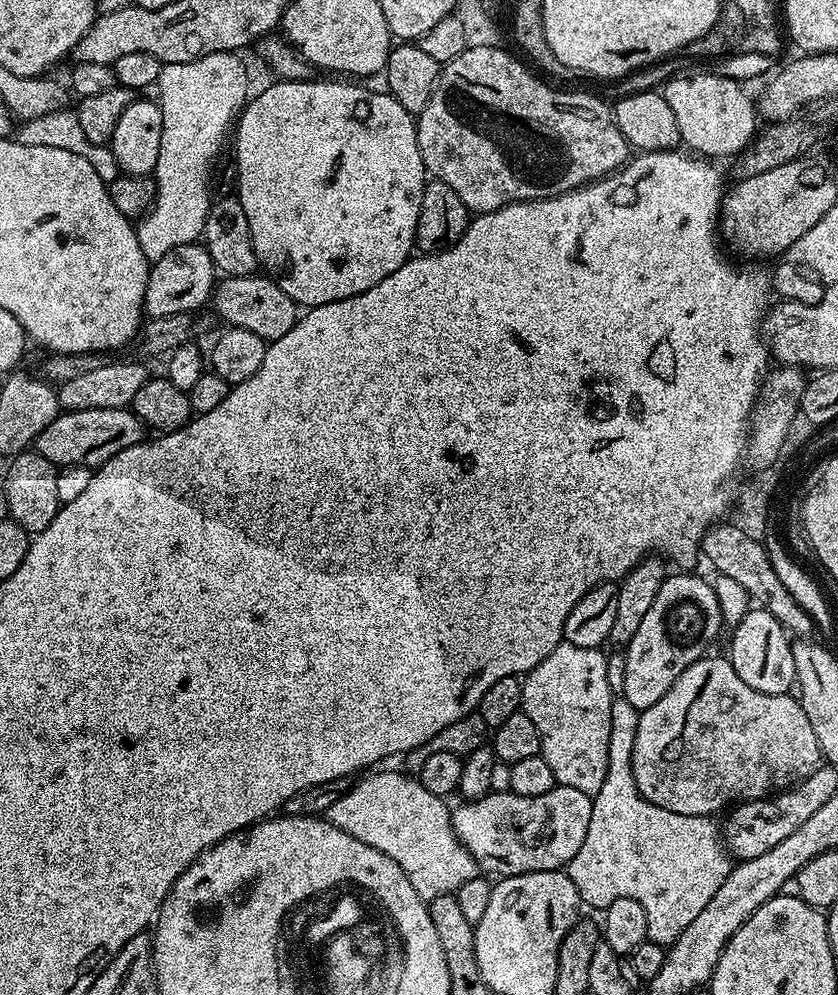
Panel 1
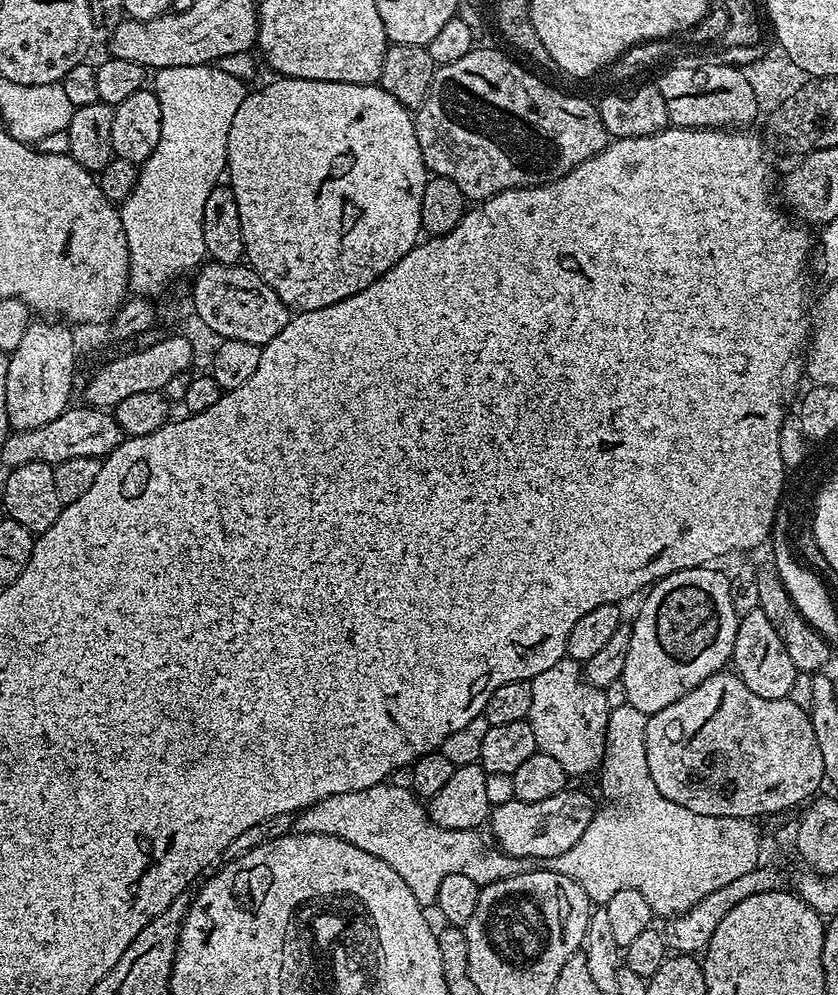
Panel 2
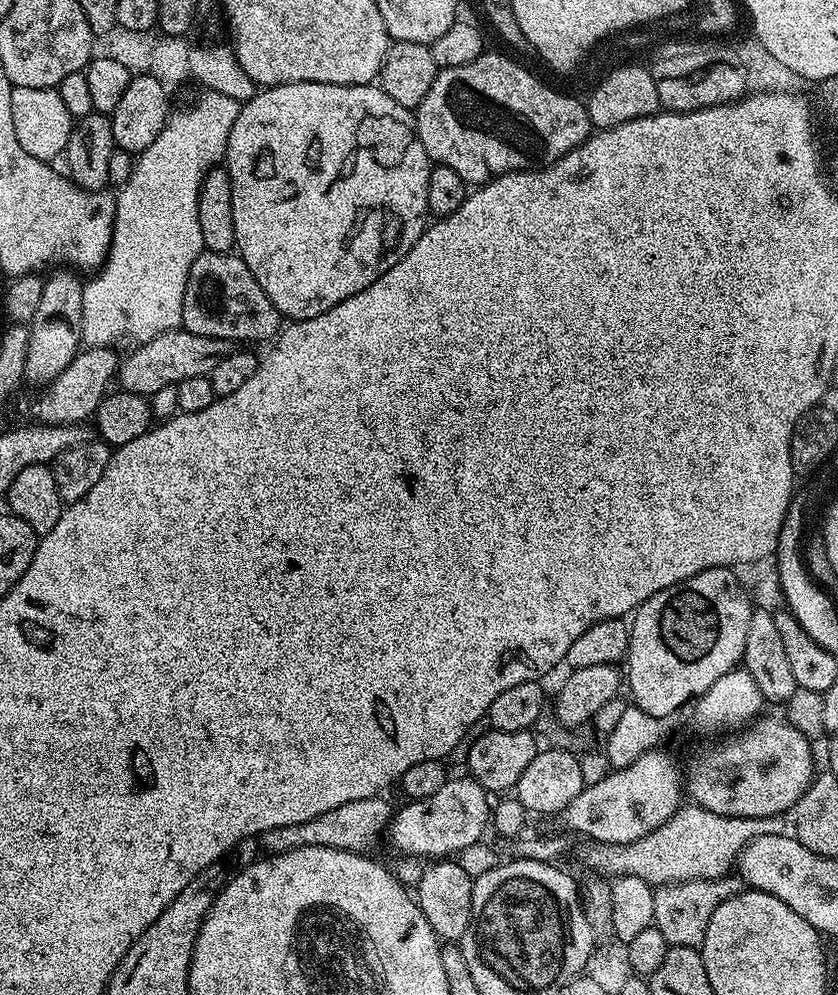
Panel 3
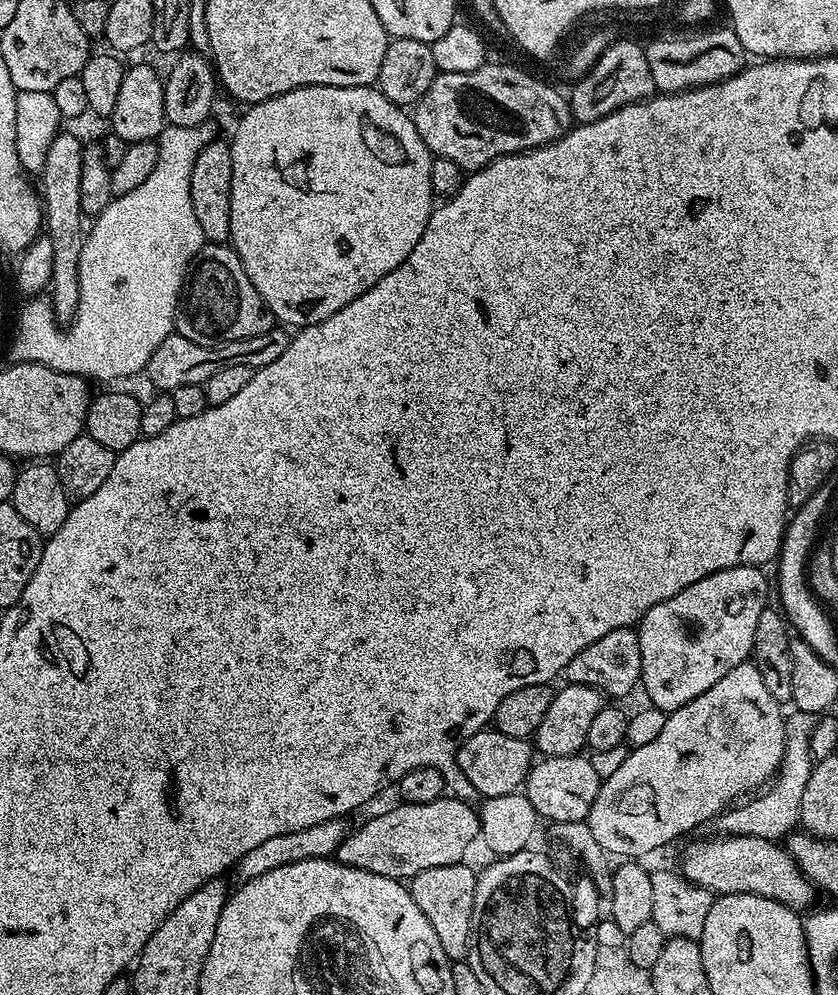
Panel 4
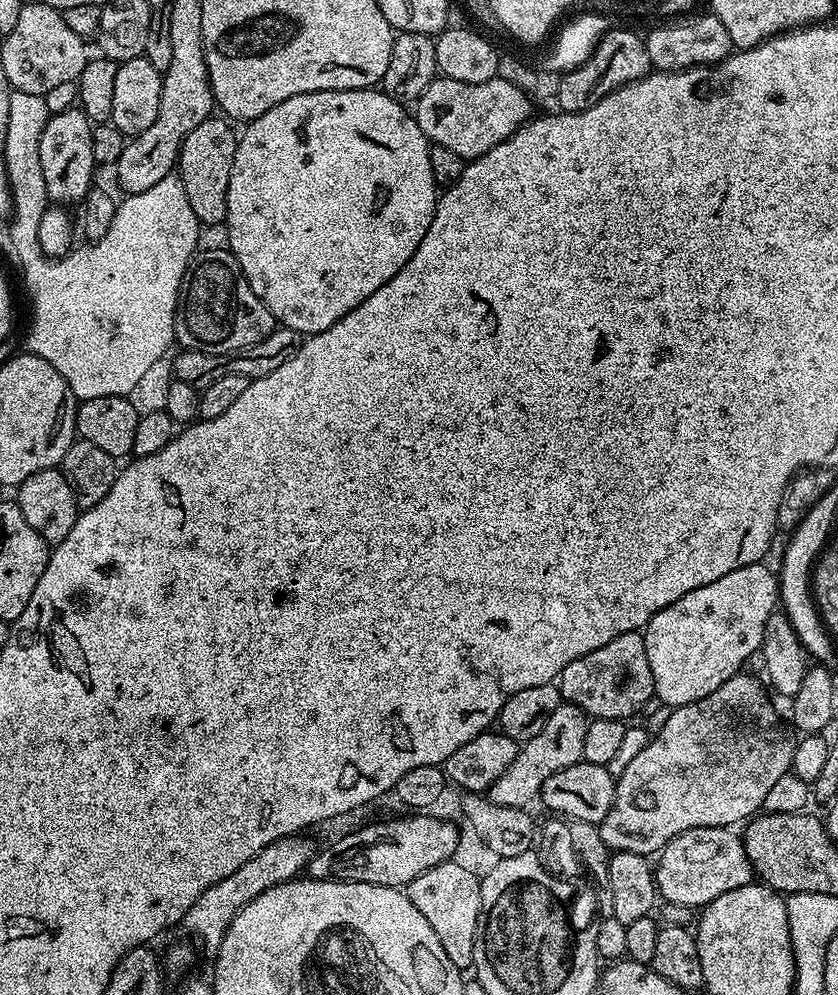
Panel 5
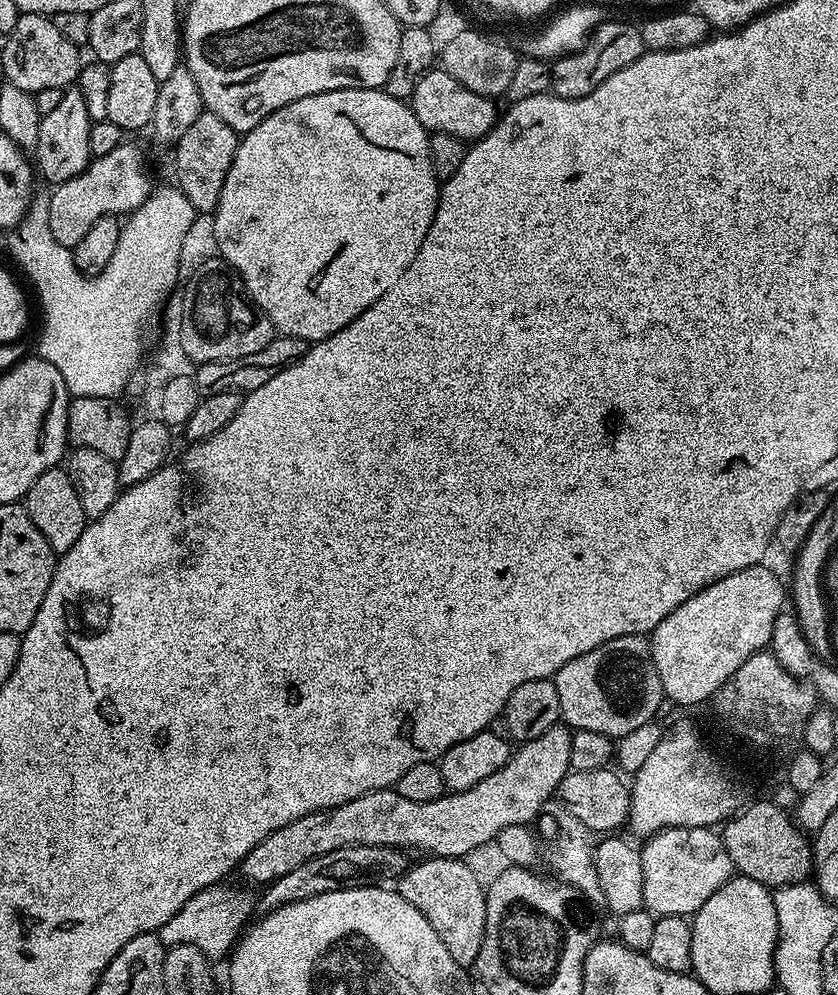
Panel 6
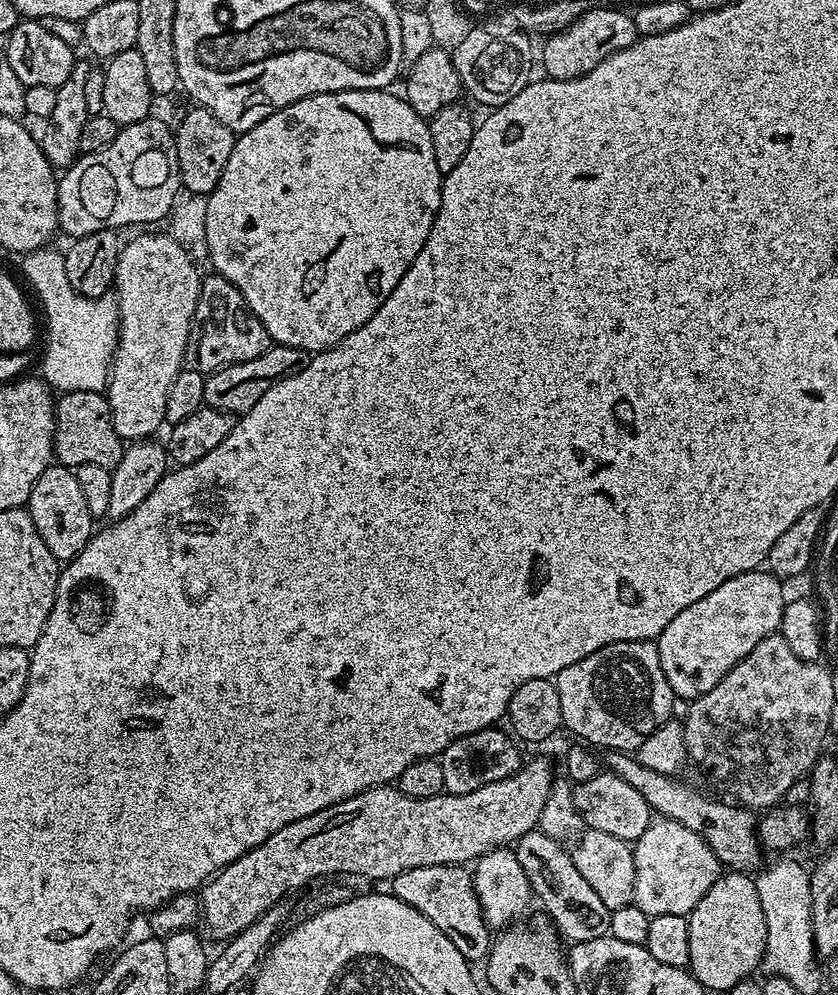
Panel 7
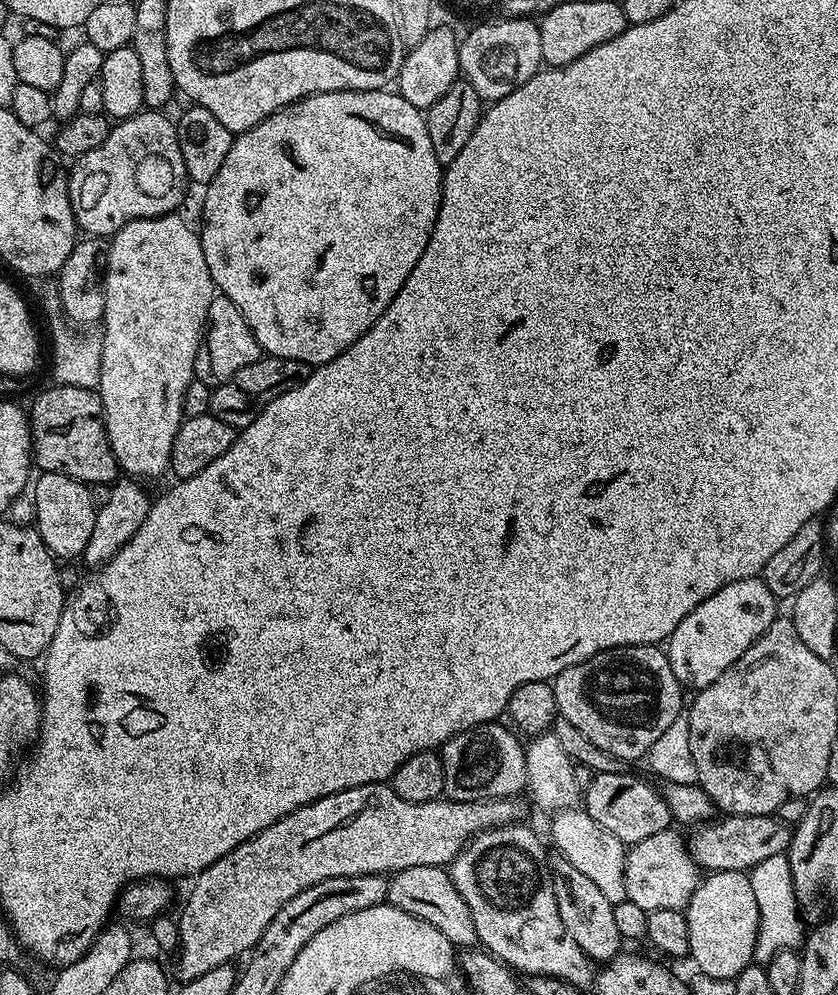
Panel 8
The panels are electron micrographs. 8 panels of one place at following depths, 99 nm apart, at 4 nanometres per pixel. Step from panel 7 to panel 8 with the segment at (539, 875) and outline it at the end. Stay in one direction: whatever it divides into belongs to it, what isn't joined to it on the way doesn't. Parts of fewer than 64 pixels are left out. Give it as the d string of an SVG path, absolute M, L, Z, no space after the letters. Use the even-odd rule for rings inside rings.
M562 858L551 861L552 889L554 898L558 898L558 914L562 914L562 926L578 942L578 946L594 962L607 962L621 951L622 941L618 934L618 925L614 922L613 904L598 891L598 886L585 878L579 870L574 870L570 862Z

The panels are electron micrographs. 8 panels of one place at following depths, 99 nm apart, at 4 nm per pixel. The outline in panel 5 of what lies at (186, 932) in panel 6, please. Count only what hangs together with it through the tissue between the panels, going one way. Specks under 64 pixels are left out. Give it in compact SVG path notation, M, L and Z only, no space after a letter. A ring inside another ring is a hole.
M297 834L270 842L270 846L266 846L257 856L250 858L250 862L242 862L242 866L238 866L238 870L234 870L230 878L214 882L214 886L206 889L198 898L198 902L190 906L183 918L182 928L185 928L208 954L215 954L222 946L226 930L230 930L230 922L234 922L234 918L247 904L254 902L254 898L258 898L258 894L262 894L268 888L297 879L307 869L309 862L316 857L318 844L307 840L306 837L307 835Z

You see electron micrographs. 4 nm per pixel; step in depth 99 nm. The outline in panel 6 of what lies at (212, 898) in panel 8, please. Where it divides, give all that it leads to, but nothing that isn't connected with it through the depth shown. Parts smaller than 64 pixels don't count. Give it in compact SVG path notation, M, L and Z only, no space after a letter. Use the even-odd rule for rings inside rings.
M557 726L546 730L546 734L538 734L538 738L525 740L519 745L520 748L509 755L506 766L498 770L498 774L490 774L490 778L478 782L465 792L453 792L439 796L434 802L410 802L410 798L402 798L392 788L383 788L377 792L368 792L365 796L354 798L337 808L328 808L324 812L306 814L290 826L282 826L282 830L274 830L274 834L267 836L250 854L240 862L239 875L253 880L259 886L267 886L272 881L282 878L282 874L290 874L302 866L302 862L310 862L318 854L330 854L339 848L347 848L354 844L369 844L375 848L395 848L397 850L409 850L424 852L429 857L450 856L453 858L467 857L467 852L480 848L499 837L502 830L519 824L528 826L533 822L536 811L543 809L556 795L556 788L562 782L562 778L571 769L571 740L573 733L567 727Z

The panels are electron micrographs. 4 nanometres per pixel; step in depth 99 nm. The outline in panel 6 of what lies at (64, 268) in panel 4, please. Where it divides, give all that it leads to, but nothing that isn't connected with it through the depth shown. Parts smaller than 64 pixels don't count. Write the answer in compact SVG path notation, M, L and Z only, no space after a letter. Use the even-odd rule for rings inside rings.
M75 86L65 88L56 109L41 116L38 142L34 149L34 164L39 175L41 172L49 180L49 185L55 186L82 174L82 170L93 159L90 150L90 130L93 123L90 113L86 111L86 102L80 89Z

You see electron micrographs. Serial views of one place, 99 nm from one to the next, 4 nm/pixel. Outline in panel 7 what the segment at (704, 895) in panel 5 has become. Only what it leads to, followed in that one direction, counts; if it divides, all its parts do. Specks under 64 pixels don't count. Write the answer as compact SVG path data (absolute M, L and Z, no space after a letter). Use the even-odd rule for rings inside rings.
M655 819L633 845L635 854L635 898L640 910L648 916L678 914L687 916L714 886L722 874L722 865L714 850L701 836L681 823Z

